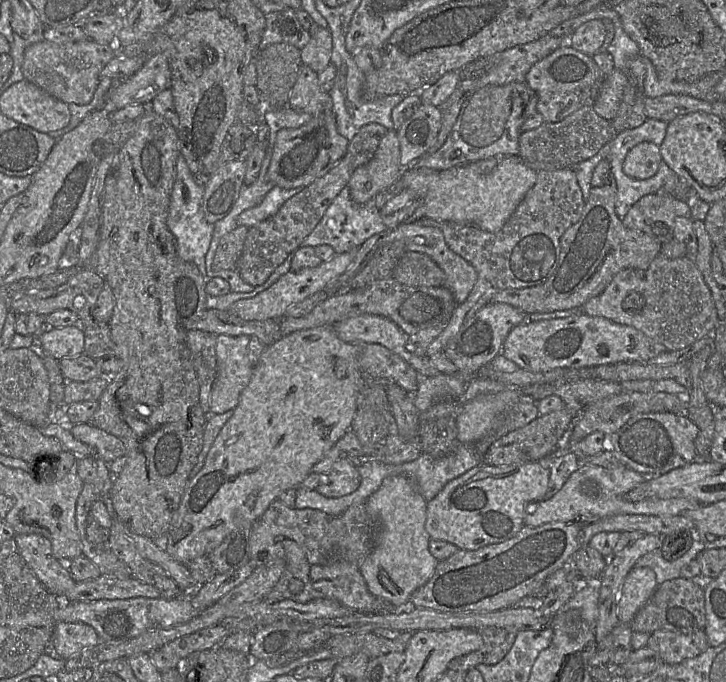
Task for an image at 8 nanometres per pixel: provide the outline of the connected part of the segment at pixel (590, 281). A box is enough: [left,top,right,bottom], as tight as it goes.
[490,159,661,315]

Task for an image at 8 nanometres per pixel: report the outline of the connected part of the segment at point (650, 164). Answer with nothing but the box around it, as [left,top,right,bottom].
[623,141,662,179]

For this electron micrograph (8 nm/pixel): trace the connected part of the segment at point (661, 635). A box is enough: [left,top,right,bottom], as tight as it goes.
[646,630,709,664]

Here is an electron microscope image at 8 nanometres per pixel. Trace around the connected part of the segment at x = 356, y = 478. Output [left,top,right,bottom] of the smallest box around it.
[316,456,361,498]

